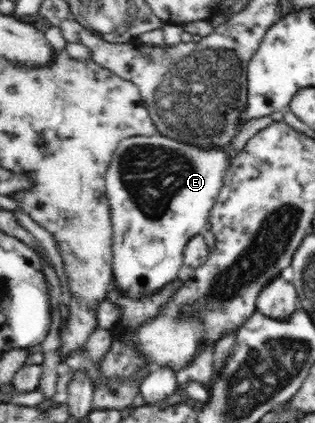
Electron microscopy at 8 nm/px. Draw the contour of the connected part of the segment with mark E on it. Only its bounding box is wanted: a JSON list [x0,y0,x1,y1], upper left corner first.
[105,132,230,299]

